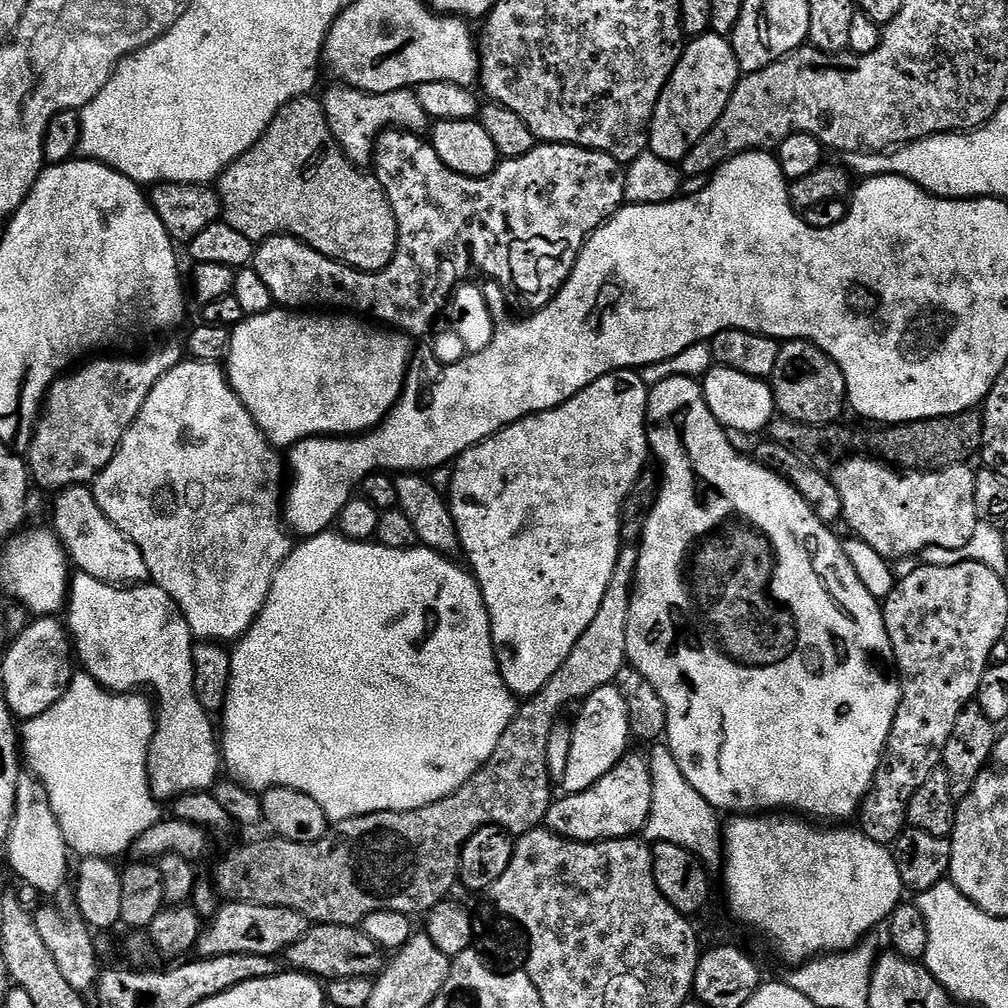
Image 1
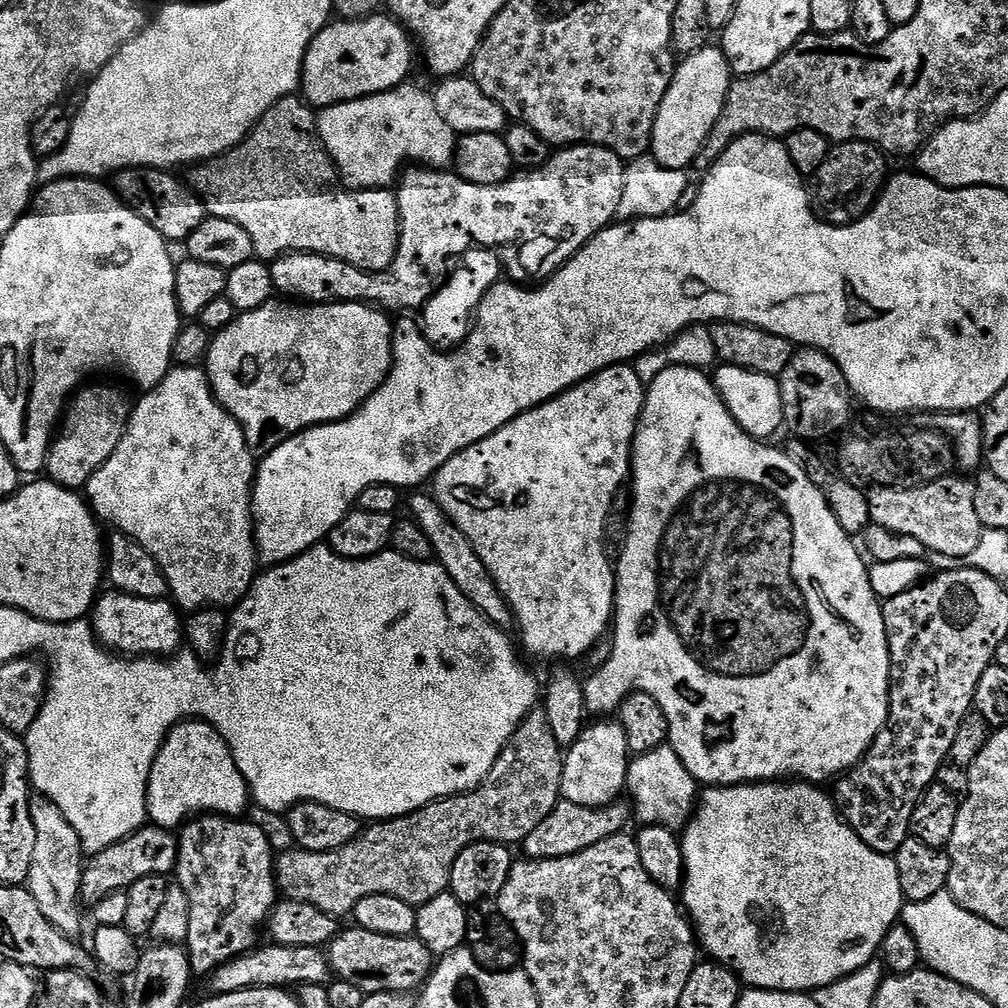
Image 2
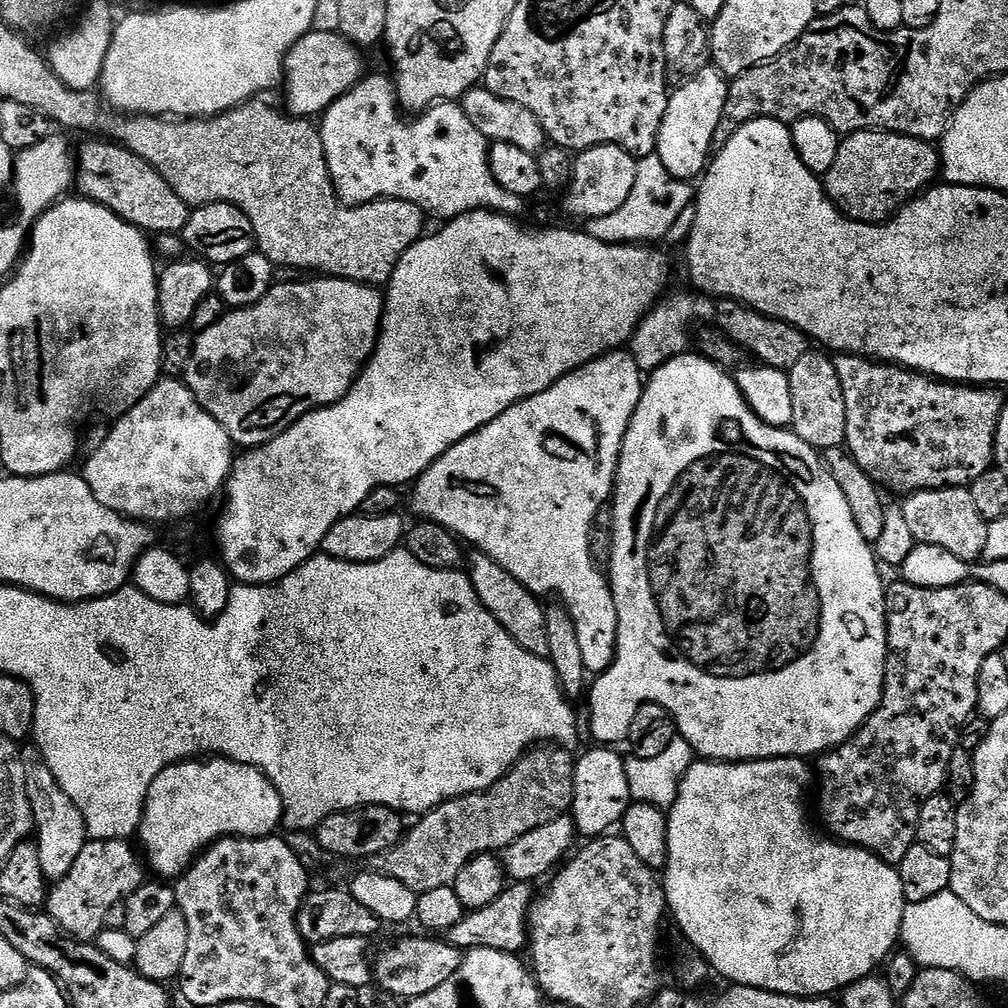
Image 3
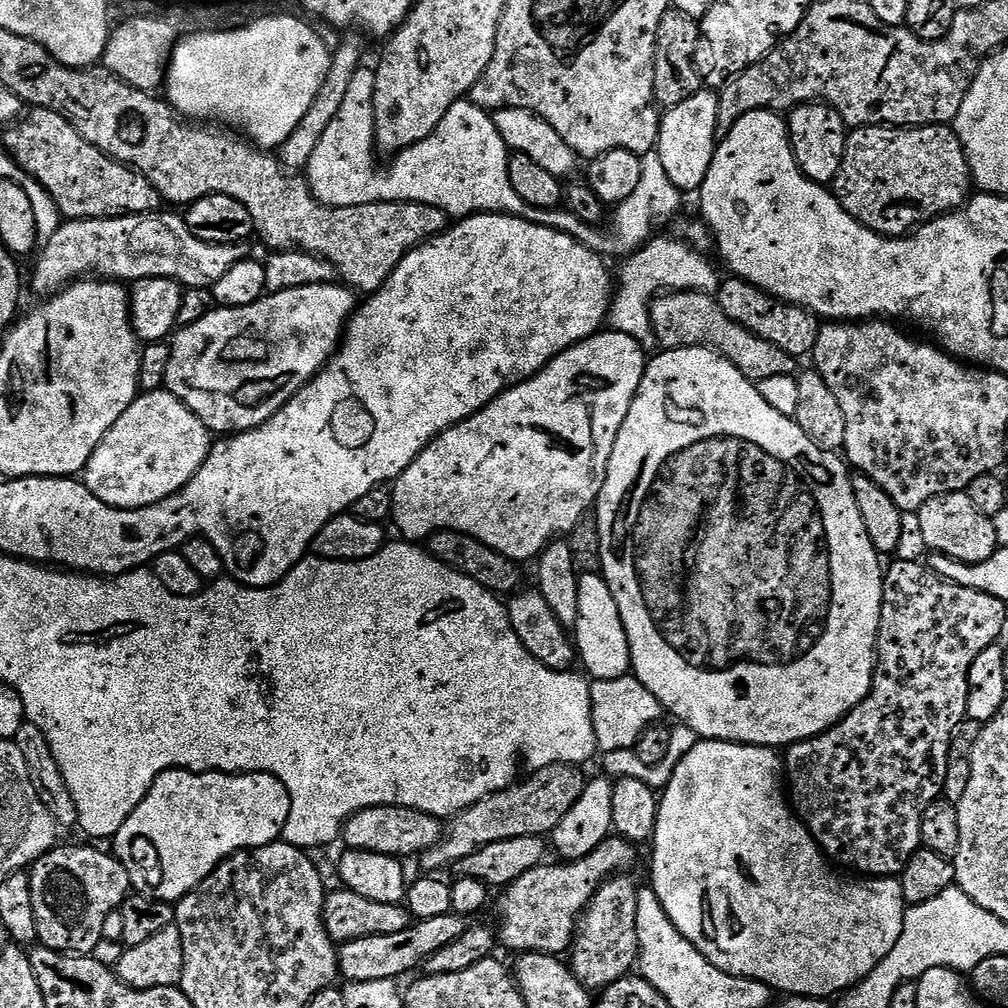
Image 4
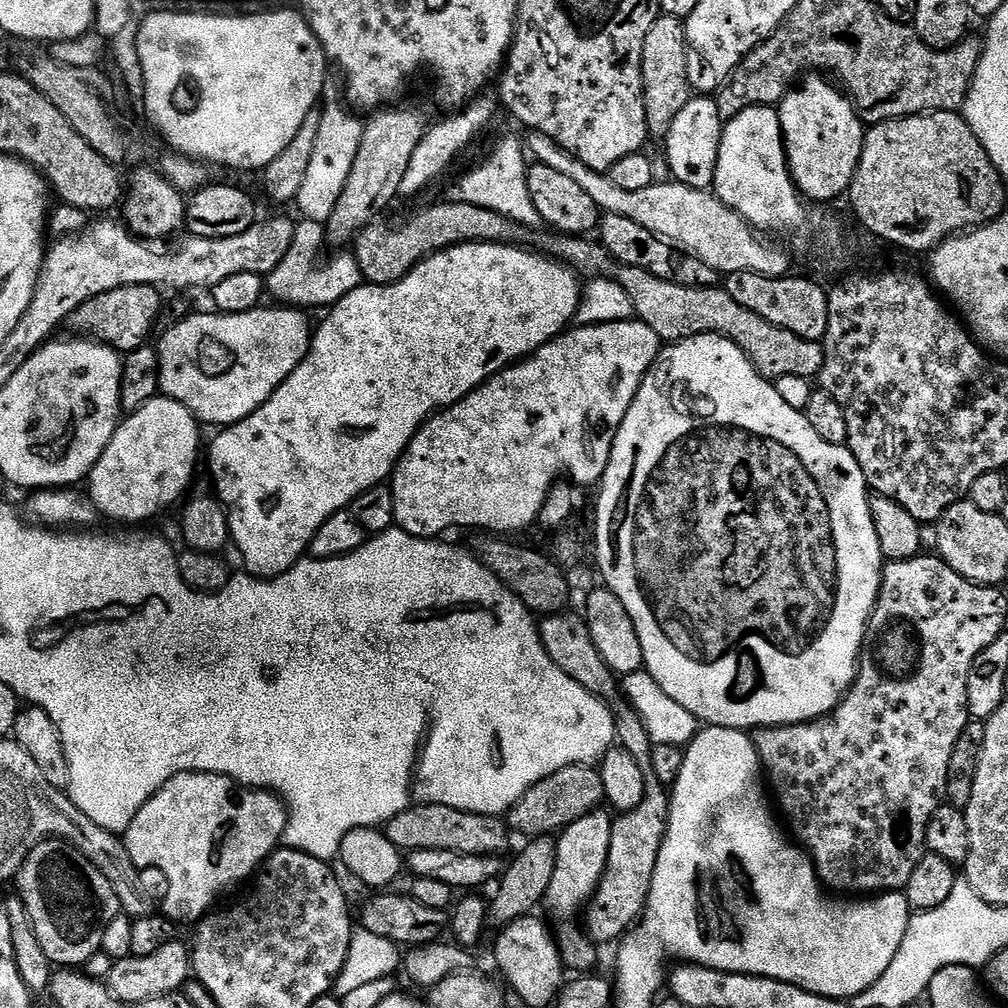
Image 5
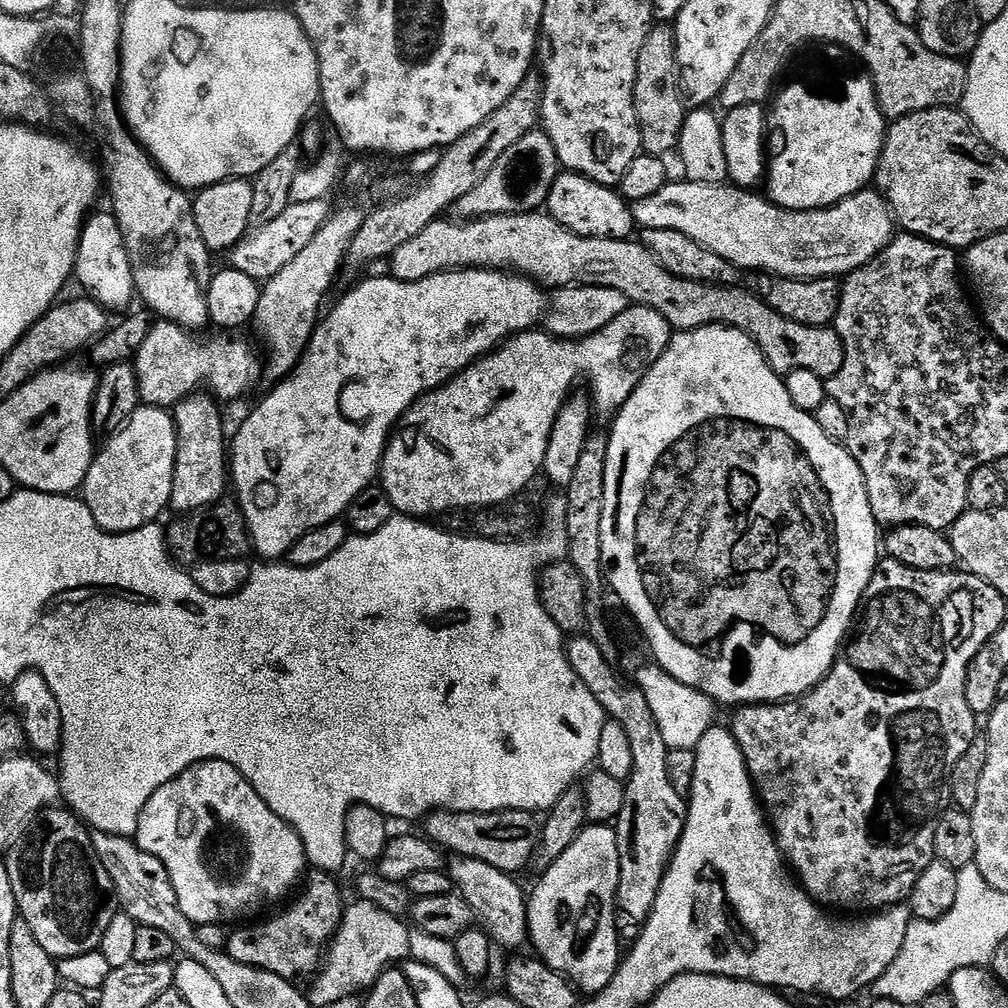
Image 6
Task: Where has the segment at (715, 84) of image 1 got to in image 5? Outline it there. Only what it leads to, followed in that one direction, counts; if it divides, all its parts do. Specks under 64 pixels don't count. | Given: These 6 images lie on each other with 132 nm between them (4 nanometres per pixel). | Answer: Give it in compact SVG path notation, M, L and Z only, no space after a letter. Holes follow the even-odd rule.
M693 98L686 106L682 106L682 114L678 114L678 118L674 118L674 126L670 126L670 134L666 141L666 157L671 179L691 188L711 189L721 146L722 121L715 99Z

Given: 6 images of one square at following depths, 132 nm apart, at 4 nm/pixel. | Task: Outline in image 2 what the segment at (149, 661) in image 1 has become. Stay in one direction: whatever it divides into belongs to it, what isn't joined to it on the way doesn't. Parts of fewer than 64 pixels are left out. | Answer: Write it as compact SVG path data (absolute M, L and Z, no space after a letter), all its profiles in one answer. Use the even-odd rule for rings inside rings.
M108 590L97 599L90 613L90 623L96 630L96 639L105 648L117 654L127 654L132 658L137 656L164 658L181 647L182 616L179 614L181 615L177 605L171 599L151 600ZM195 718L185 719L176 725L163 746L158 750L154 758L154 766L150 770L148 779L148 820L157 824L160 828L176 830L185 822L199 817L201 814L215 814L218 816L230 816L240 818L249 811L250 793L248 784L242 778L238 766L232 757L230 746L214 730L214 726L205 724L203 720Z

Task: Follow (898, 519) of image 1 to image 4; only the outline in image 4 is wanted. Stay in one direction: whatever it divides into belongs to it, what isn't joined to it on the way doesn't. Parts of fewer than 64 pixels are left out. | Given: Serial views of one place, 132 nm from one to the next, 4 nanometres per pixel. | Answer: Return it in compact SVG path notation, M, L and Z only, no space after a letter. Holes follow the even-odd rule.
M967 491L951 492L938 498L930 498L930 502L920 507L919 515L925 546L929 553L949 556L967 564L986 562L986 558L996 553L999 540L998 534L995 533L993 517L982 514L982 510L978 510L974 502L970 502Z

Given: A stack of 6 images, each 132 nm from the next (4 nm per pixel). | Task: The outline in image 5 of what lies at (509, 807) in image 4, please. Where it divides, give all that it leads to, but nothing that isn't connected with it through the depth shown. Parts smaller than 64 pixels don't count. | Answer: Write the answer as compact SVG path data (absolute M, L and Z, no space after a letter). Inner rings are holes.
M590 764L566 766L550 778L542 778L507 813L506 823L513 833L521 832L524 838L547 836L569 828L578 818L597 811L605 803L604 787L599 767Z

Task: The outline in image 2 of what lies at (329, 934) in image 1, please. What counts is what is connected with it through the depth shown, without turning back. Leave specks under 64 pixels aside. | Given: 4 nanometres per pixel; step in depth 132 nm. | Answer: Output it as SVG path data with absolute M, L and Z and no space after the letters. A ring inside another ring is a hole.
M351 926L345 930L337 931L331 944L327 945L328 960L332 964L333 973L341 980L354 982L358 990L366 994L374 992L399 992L412 994L427 983L434 968L434 955L427 946L415 936L387 936L384 933L374 933L372 930L359 926Z

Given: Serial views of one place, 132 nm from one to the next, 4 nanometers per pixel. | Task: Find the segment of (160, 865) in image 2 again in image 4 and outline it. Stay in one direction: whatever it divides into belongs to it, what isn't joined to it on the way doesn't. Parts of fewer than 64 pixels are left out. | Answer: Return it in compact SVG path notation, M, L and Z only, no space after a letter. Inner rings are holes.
M57 846L52 851L47 852L45 856L39 856L35 864L30 868L30 888L32 897L34 898L34 914L36 915L36 938L43 947L54 950L55 952L66 952L69 954L90 954L100 940L104 939L102 934L102 926L106 926L106 918L110 918L110 914L119 909L120 905L128 899L133 891L132 883L130 882L130 874L126 874L126 866L122 866L122 862L117 860L111 851L103 852L103 847L92 846L96 848L63 848Z

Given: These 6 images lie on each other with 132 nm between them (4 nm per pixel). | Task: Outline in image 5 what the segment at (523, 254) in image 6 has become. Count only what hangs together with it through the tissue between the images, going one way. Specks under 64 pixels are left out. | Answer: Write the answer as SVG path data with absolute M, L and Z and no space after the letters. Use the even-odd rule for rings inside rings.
M462 198L445 204L420 208L405 220L377 219L368 224L354 241L354 255L363 279L369 284L393 284L408 275L411 268L435 252L444 252L459 244L515 244L528 246L533 242L533 229L516 224L492 210L467 204ZM567 234L548 235L552 236L540 236L537 238L535 247L539 251L543 252L545 256L565 264L567 268L572 269L577 277L580 278L608 276L610 273L611 279L617 280L622 286L622 290L626 290L626 294L632 303L635 319L641 320L646 326L650 326L650 330L654 330L654 334L658 334L660 341L675 342L677 340L689 340L695 336L705 336L706 334L725 336L727 340L734 342L748 355L748 361L767 380L775 382L775 380L783 376L797 376L798 378L806 378L807 380L819 377L822 366L824 365L823 343L815 340L807 340L806 338L798 338L798 334L790 334L790 330L782 330L782 326L774 326L770 322L758 318L758 314L754 314L754 310L746 310L746 306L734 302L734 298L730 298L730 294L724 291L723 287L691 288L690 286L678 286L674 282L662 282L658 278L654 278L654 274L646 274L646 270L638 270L634 266L616 264L614 267L608 252L595 239L581 238Z

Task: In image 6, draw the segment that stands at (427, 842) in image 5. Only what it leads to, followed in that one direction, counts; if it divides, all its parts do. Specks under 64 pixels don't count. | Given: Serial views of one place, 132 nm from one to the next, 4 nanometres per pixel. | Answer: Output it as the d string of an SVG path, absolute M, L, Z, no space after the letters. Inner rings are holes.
M429 812L423 817L423 835L431 840L437 848L448 854L478 858L478 862L490 862L498 870L509 874L520 874L527 864L533 863L536 849L540 844L541 825L531 812Z

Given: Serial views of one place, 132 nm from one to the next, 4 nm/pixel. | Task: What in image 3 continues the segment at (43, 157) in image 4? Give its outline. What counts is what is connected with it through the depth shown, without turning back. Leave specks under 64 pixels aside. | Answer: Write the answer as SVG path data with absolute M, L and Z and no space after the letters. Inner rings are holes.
M107 139L92 140L78 148L78 163L74 168L74 188L83 199L106 206L118 218L132 224L145 234L171 236L183 233L190 206L170 190L170 186L138 154L122 144Z

